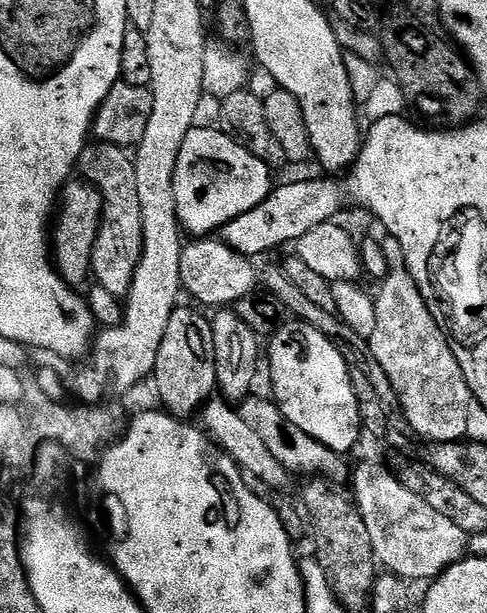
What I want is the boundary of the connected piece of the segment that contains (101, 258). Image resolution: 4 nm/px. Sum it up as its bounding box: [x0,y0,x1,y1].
[78,142,144,297]

